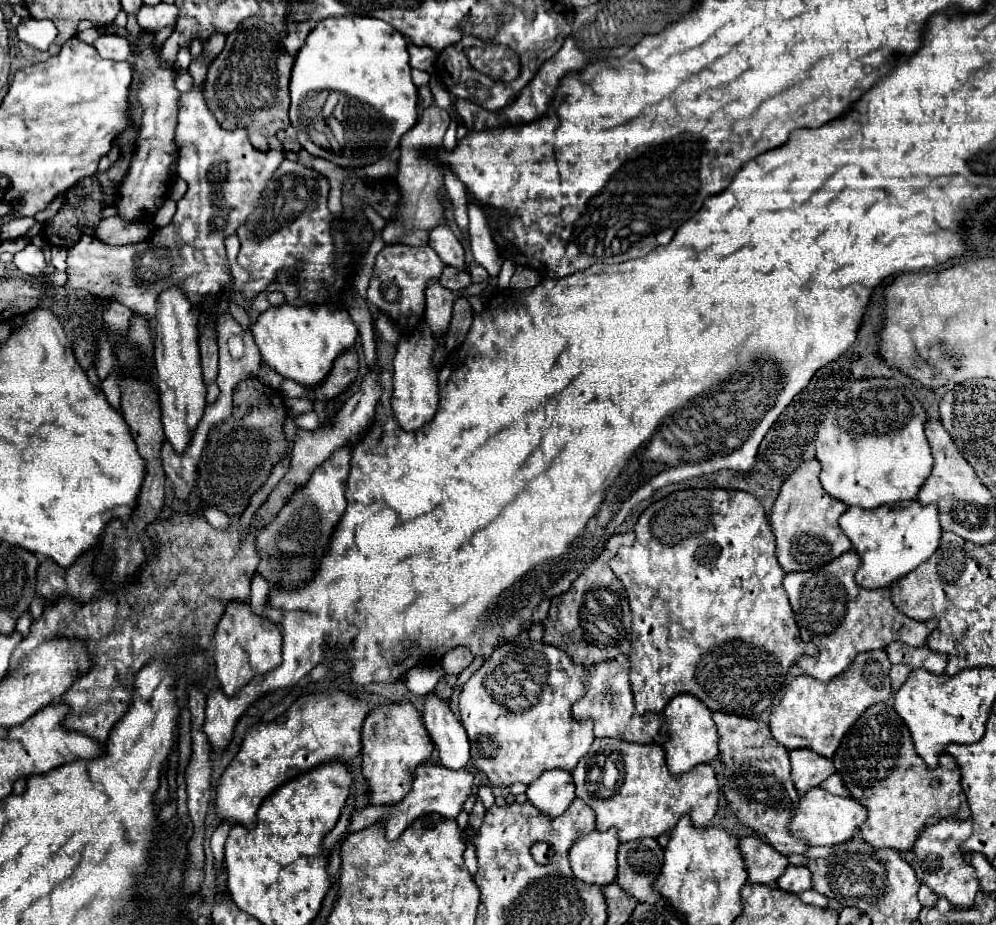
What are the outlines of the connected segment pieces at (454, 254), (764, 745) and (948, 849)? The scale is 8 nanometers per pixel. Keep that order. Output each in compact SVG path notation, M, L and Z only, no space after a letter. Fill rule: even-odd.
M437 226L429 234L429 246L437 252L445 266L453 266L463 270L465 268L465 252L457 236L447 226Z
M713 714L719 732L719 754L723 764L723 776L727 776L723 784L723 794L733 810L735 818L755 830L759 836L765 836L767 844L771 844L781 854L803 854L807 842L799 842L787 830L787 822L791 814L795 814L795 806L799 804L799 792L791 780L791 762L789 752L773 738L769 726L761 720L733 716L733 714Z
M947 818L941 820L935 826L929 826L927 832L923 832L923 838L919 838L919 842L913 848L915 860L911 862L919 882L923 882L925 886L929 886L939 898L947 898L951 906L955 908L971 908L975 894L979 890L979 880L975 878L975 870L971 870L971 866L967 866L967 862L963 860L963 854L959 850L961 842L967 840L973 832L971 820L957 820L957 818Z

